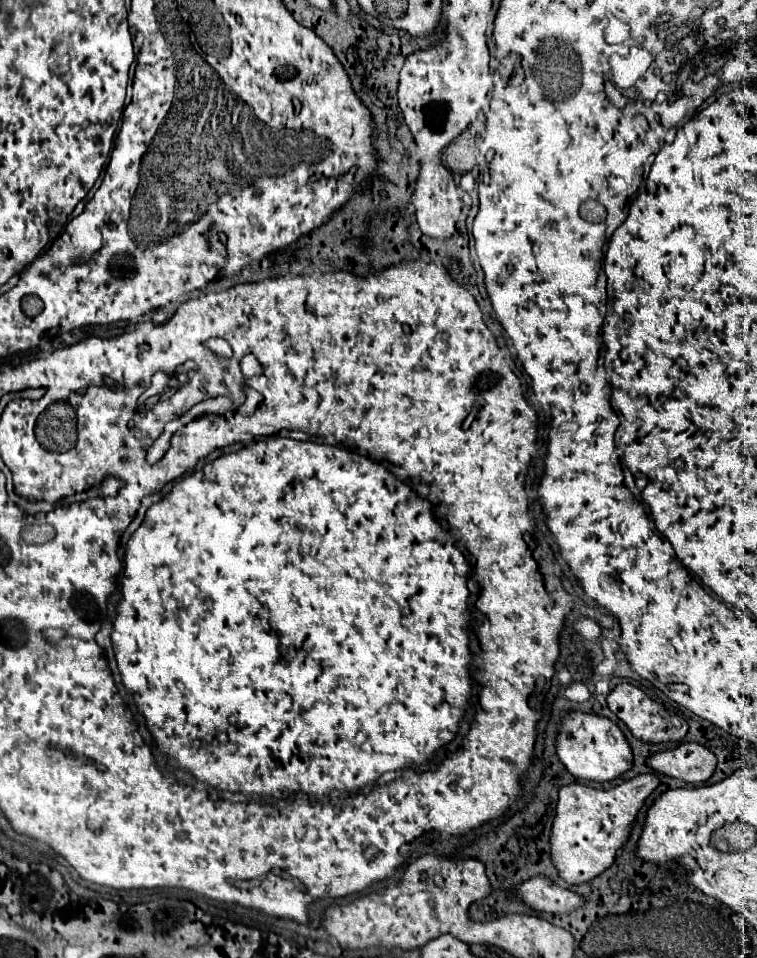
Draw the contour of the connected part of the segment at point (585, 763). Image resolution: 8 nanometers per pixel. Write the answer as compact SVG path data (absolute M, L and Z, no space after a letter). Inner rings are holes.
M570 712L556 736L556 752L566 770L580 780L588 782L610 782L624 772L632 770L632 750L626 742L622 730L608 718L584 712Z

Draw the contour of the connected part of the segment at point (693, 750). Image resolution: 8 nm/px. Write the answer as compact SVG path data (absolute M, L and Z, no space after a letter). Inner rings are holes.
M678 744L672 750L658 752L648 758L648 765L658 774L666 774L688 784L704 782L716 768L716 756L700 744Z

